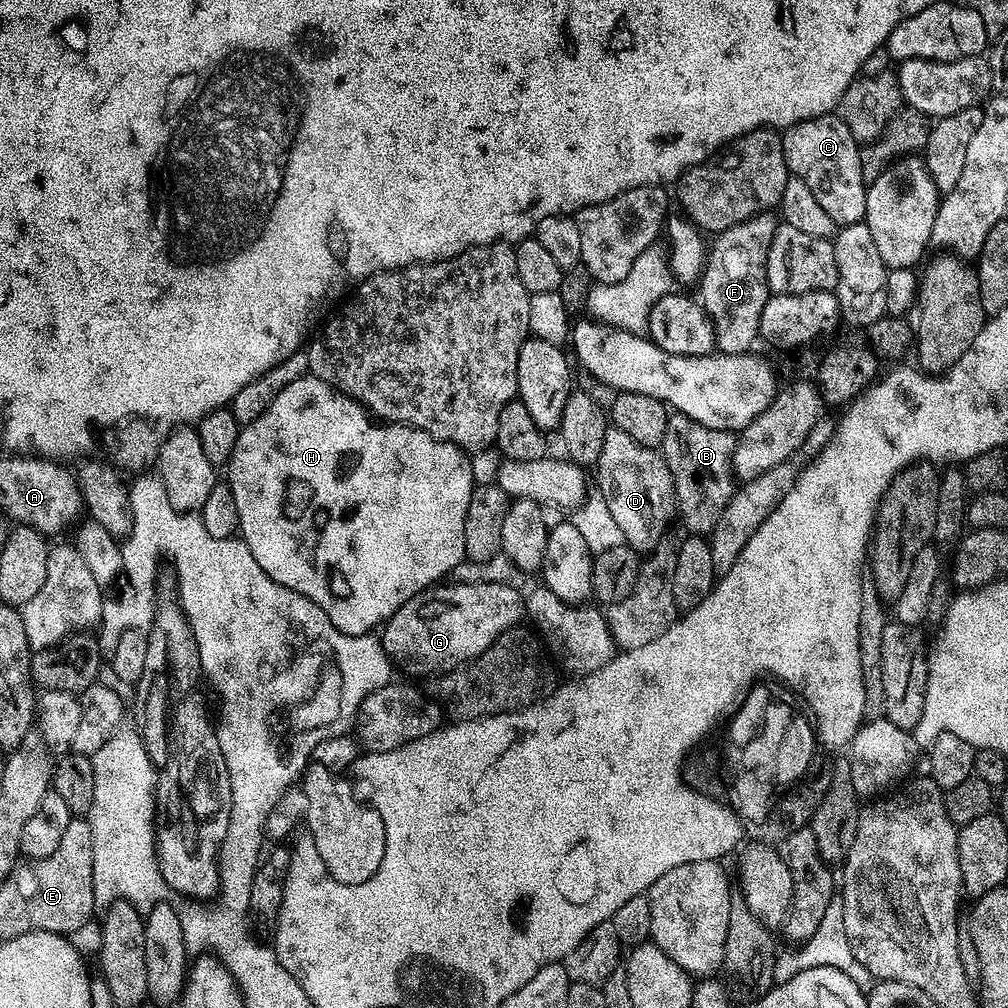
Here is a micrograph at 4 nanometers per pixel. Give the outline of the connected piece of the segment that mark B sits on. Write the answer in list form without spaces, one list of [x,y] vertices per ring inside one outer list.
[[[673,411],[669,415],[662,455],[672,475],[678,520],[684,523],[685,533],[707,537],[714,526],[718,526],[722,510],[726,510],[738,487],[732,464],[736,454],[736,441],[737,437],[733,433],[702,426],[702,422],[694,422],[683,412]]]

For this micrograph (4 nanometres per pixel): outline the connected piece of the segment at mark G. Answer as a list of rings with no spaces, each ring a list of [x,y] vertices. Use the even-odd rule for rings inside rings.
[[[448,582],[421,592],[419,596],[402,605],[383,625],[384,649],[397,665],[409,664],[412,668],[421,668],[424,672],[432,672],[431,674],[461,667],[475,656],[481,656],[489,646],[500,639],[503,632],[519,621],[516,619],[522,616],[522,596],[516,591],[510,584],[462,585]]]

